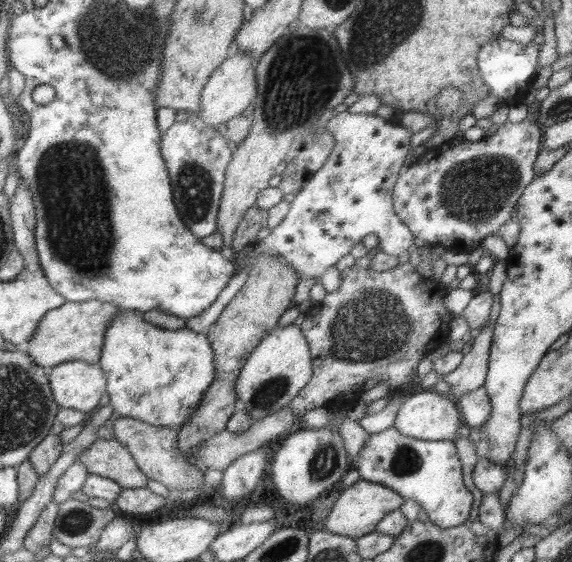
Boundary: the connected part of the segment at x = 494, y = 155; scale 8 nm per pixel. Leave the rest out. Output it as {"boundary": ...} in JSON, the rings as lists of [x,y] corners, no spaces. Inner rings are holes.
{"boundary":[[[525,119],[516,124],[506,120],[496,129],[494,135],[480,141],[460,139],[443,147],[428,148],[397,177],[392,190],[393,208],[414,238],[422,239],[424,244],[440,245],[444,250],[470,252],[514,214],[518,198],[535,176],[533,165],[542,149],[543,131]]]}

